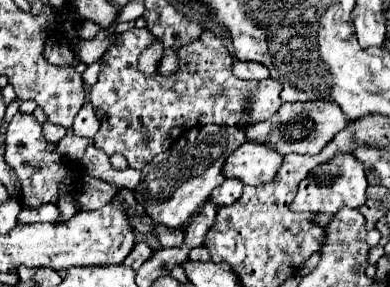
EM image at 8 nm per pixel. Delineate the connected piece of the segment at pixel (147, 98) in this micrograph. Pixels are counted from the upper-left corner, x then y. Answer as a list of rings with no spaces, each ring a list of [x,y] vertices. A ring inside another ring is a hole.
[[[131,28],[123,34],[115,34],[115,46],[111,46],[101,62],[101,74],[97,84],[91,86],[91,104],[97,112],[97,118],[101,120],[101,130],[95,134],[95,146],[105,150],[107,156],[119,152],[127,158],[131,168],[141,170],[147,162],[151,162],[153,156],[165,152],[173,140],[179,140],[183,136],[185,130],[189,130],[191,126],[205,126],[205,124],[225,124],[225,126],[233,126],[239,120],[247,118],[249,124],[261,122],[271,118],[277,108],[281,106],[279,102],[279,82],[269,78],[269,80],[261,80],[261,82],[247,82],[247,80],[239,80],[233,76],[231,66],[233,66],[233,56],[227,50],[227,46],[223,44],[223,38],[219,38],[215,32],[211,30],[203,30],[201,36],[195,42],[189,42],[187,46],[181,46],[177,50],[179,56],[179,66],[177,72],[171,74],[171,78],[153,72],[153,76],[145,76],[139,70],[139,56],[145,48],[149,48],[151,44],[155,44],[157,38],[151,34],[151,30],[145,28]],[[247,100],[257,100],[257,116],[245,116],[245,104]]]

